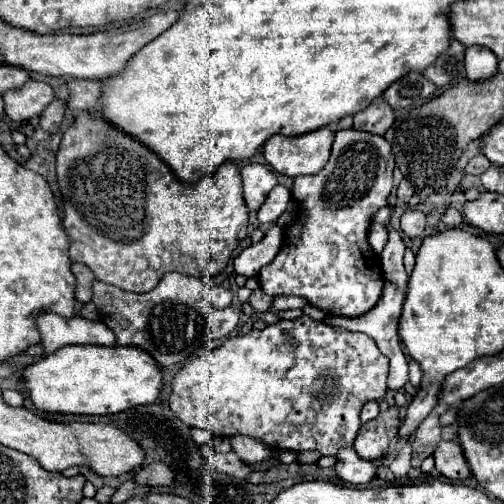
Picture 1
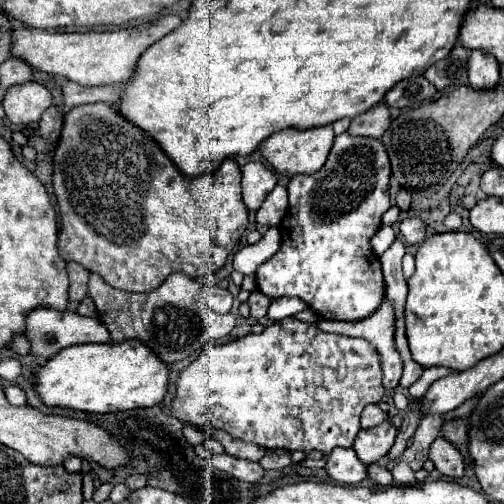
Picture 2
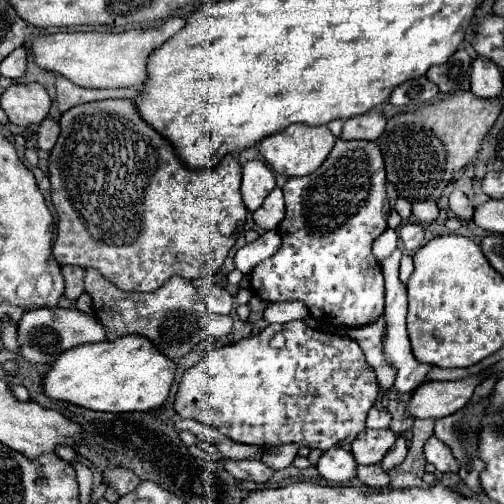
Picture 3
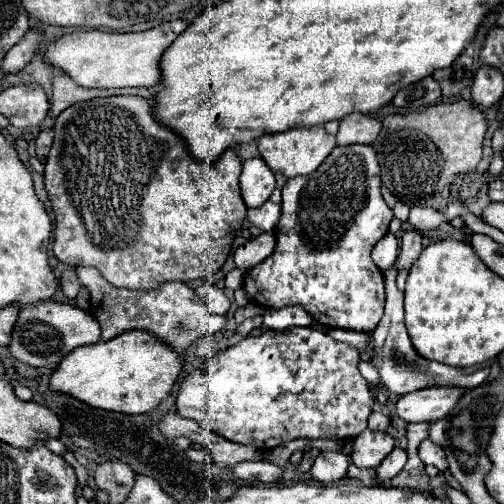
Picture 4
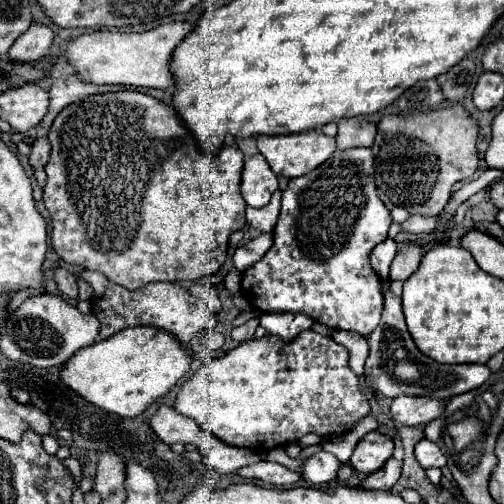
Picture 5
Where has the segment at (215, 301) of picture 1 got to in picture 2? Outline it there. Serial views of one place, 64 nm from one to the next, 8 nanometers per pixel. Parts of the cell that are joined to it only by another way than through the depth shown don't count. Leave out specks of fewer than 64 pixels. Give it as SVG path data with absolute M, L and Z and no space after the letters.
M204 286L202 288L202 296L204 296L204 302L208 304L208 308L212 308L214 312L228 314L230 308L232 308L230 292L220 288L220 286Z

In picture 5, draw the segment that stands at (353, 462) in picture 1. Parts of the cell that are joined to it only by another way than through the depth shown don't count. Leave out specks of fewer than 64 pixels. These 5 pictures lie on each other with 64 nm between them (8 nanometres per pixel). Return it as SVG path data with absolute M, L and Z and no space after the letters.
M318 452L304 460L302 478L312 484L324 484L324 482L330 482L336 478L338 466L340 466L340 462L332 454Z

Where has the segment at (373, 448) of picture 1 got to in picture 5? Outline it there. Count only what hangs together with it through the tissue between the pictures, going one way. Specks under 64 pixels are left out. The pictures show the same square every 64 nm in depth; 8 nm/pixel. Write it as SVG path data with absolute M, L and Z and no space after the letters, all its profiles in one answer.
M368 432L358 442L358 446L350 458L350 466L362 474L378 472L392 458L392 452L394 452L394 442L390 436L384 436L378 432Z

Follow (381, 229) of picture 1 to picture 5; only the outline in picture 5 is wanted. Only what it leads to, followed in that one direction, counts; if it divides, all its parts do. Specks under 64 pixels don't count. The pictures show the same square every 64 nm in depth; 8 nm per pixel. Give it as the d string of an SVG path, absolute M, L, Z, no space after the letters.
M390 238L380 242L372 250L372 258L370 258L372 260L372 268L382 280L388 278L388 268L390 268L390 262L394 260L394 256L396 256L396 242L390 240Z

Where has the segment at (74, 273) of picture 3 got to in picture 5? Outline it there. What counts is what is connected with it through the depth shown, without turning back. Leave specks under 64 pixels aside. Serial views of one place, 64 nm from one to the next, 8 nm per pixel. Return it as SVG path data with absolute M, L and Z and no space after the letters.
M56 268L54 270L54 280L56 280L56 286L66 300L76 300L78 298L76 278L66 268Z

